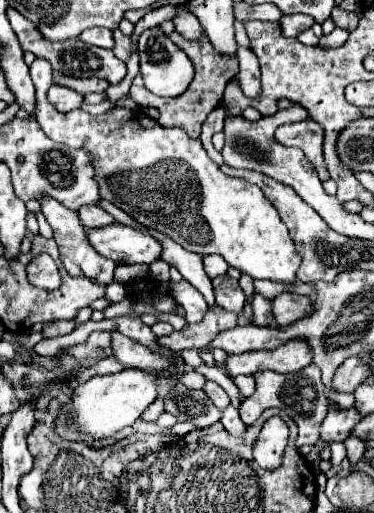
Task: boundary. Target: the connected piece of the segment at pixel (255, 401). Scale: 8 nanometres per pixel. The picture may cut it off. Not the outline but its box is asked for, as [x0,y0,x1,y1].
[241,364,329,450]

